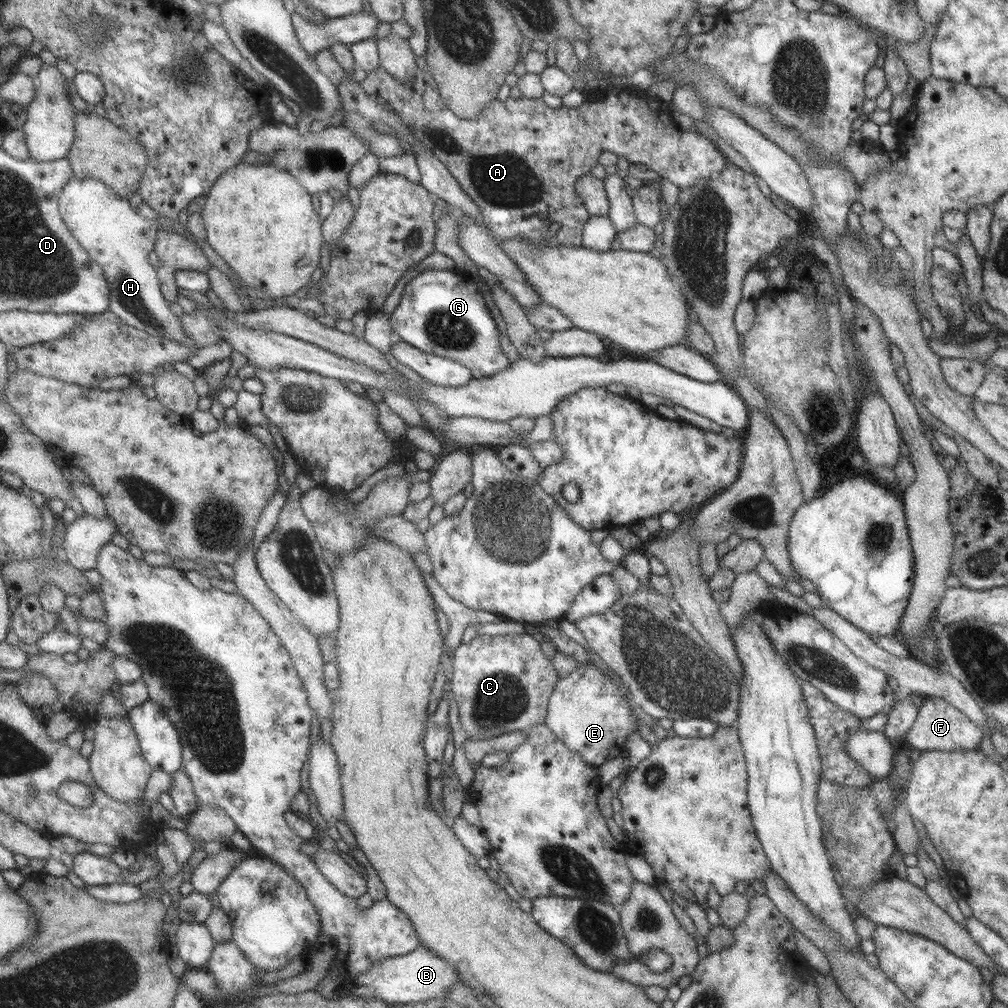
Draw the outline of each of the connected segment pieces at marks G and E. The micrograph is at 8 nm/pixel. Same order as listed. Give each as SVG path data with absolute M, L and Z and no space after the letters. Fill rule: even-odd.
M423 270L405 284L401 300L388 314L390 329L403 342L427 354L451 358L469 370L472 379L491 377L509 367L499 347L499 334L473 281L449 270Z
M578 663L576 670L569 676L559 678L555 683L547 702L544 725L549 728L549 731L565 748L569 748L579 758L597 768L607 760L615 758L615 756L627 756L627 752L624 751L627 734L629 732L637 733L639 721L636 720L628 702L625 701L621 689L611 681L608 675L605 675L603 671L593 665Z

